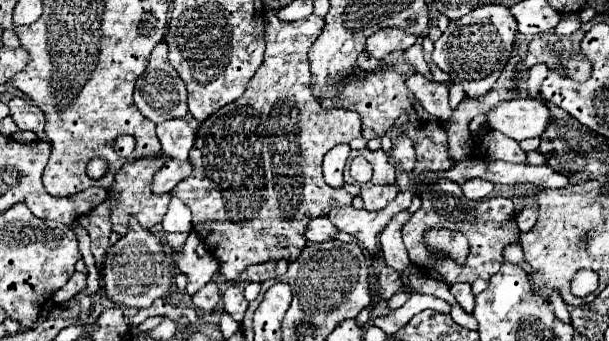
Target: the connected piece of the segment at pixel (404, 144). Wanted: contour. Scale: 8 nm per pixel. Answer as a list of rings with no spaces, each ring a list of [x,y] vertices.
[[[399,135],[399,139],[395,139],[392,143],[391,154],[403,173],[411,173],[413,167],[415,167],[415,147],[413,147],[413,141],[407,137],[407,135]]]

